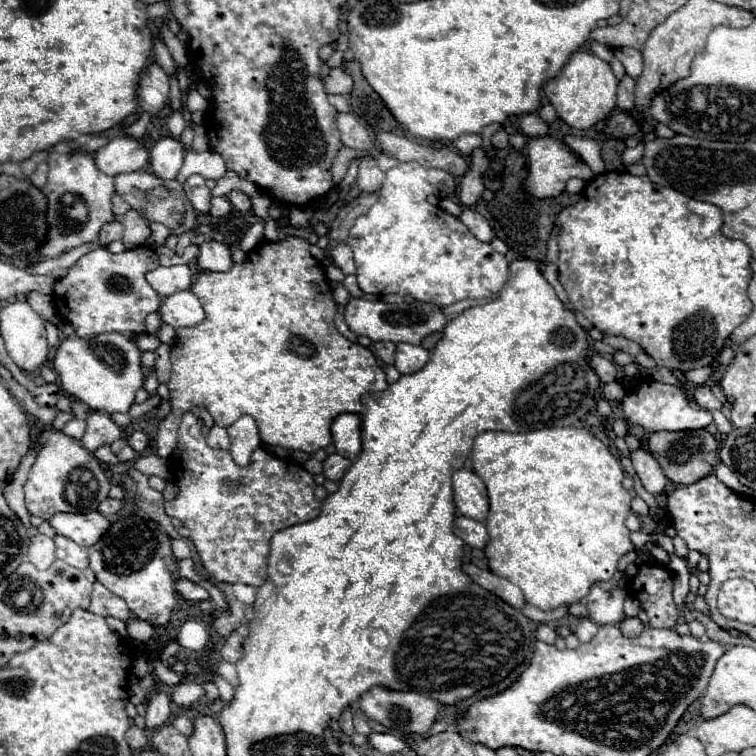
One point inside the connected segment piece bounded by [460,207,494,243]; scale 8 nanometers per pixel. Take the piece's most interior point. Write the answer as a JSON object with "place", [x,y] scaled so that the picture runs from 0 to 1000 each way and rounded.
{"place":[634,299]}

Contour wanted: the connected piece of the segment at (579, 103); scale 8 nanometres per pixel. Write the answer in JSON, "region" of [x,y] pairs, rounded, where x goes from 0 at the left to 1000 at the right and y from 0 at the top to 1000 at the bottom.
{"region":[[[762,67],[746,86],[738,102],[733,102],[720,123],[733,139],[741,157],[746,157],[759,171],[780,171],[794,157],[799,157],[815,142],[817,104],[812,102],[807,86],[780,67]]]}

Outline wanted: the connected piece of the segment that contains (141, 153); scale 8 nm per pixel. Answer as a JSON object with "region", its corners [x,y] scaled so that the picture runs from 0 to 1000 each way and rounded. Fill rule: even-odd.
{"region":[[[161,179],[132,194],[124,202],[124,216],[140,231],[153,234],[159,229],[175,229],[188,224],[196,216],[196,200],[183,184]]]}

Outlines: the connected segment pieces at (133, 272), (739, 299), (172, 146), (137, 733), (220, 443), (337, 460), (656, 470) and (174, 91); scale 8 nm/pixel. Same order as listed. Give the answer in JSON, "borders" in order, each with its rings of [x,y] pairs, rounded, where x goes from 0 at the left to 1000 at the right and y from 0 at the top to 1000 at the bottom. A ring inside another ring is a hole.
{"borders":[[[[132,327],[119,335],[114,335],[108,343],[101,345],[101,351],[90,358],[90,364],[71,377],[71,398],[82,419],[87,419],[103,446],[124,446],[130,440],[143,440],[143,438],[156,438],[156,440],[190,440],[190,422],[196,414],[209,411],[212,406],[212,393],[209,388],[193,374],[190,364],[201,356],[209,353],[209,337],[198,327],[180,327],[169,329],[161,335],[146,335],[143,329]]],[[[807,226],[807,229],[788,231],[783,239],[778,239],[772,247],[770,263],[757,274],[743,276],[741,284],[735,287],[735,298],[741,300],[741,308],[738,308],[738,329],[741,329],[741,335],[738,335],[738,372],[749,382],[757,406],[762,411],[767,411],[799,443],[820,443],[820,446],[828,446],[828,448],[844,454],[868,478],[868,483],[876,483],[886,491],[902,491],[902,493],[921,488],[921,485],[942,483],[947,478],[947,472],[952,470],[952,464],[958,462],[960,448],[968,443],[968,438],[979,427],[984,427],[984,422],[995,411],[995,401],[987,390],[987,380],[995,366],[992,327],[984,319],[971,319],[971,316],[963,316],[955,311],[955,306],[952,306],[955,279],[942,269],[921,266],[889,247],[865,245],[854,231],[839,234],[828,226]]],[[[214,181],[198,200],[198,218],[204,231],[212,237],[233,237],[243,202],[243,192],[235,184]]],[[[175,959],[169,967],[167,967],[167,980],[175,991],[190,991],[196,985],[196,975],[193,975],[193,967],[183,964],[180,959]]],[[[283,562],[272,578],[272,586],[280,591],[280,594],[304,594],[304,581],[302,581],[302,573],[296,565],[288,565]]],[[[442,599],[442,602],[437,602],[437,604],[429,610],[429,631],[437,634],[437,636],[450,636],[463,615],[466,615],[466,612],[463,612],[458,604]]],[[[849,591],[833,597],[833,607],[839,615],[841,628],[847,631],[849,642],[862,652],[862,655],[873,655],[884,639],[884,634],[878,631],[873,615],[868,612],[868,607]]],[[[228,99],[225,102],[225,142],[228,142],[228,147],[235,147],[238,144],[238,118],[235,118],[235,107],[233,107],[233,102]]]]}

